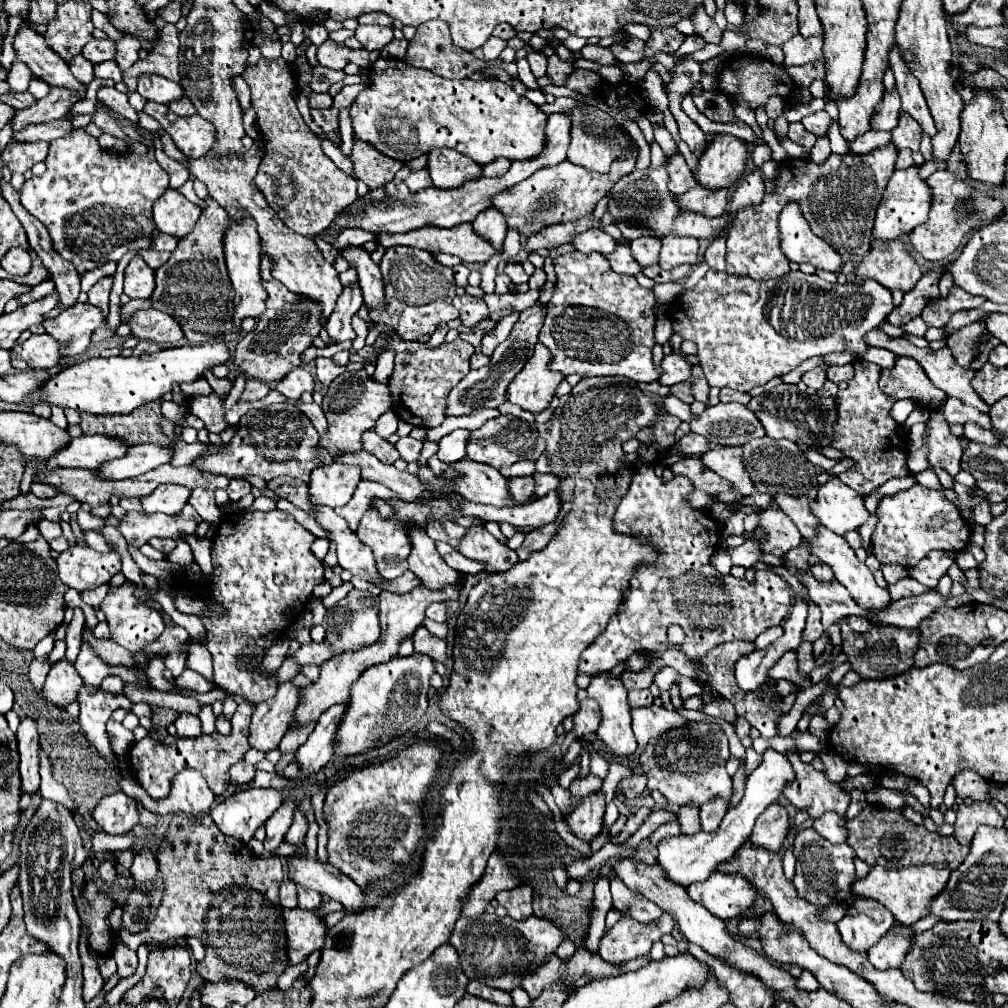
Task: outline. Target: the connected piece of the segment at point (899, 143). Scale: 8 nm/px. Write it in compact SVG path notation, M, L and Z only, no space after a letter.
M906 112L900 114L898 126L892 130L892 144L896 150L912 150L914 162L922 164L922 154L920 154L920 138L922 138L922 128L920 124Z

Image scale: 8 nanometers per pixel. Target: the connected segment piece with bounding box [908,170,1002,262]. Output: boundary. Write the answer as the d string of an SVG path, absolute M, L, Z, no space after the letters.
M936 170L928 178L928 182L930 182L930 190L932 190L928 222L918 226L918 228L914 228L908 238L910 238L912 248L918 254L922 254L926 260L938 262L938 260L946 260L950 254L954 254L958 250L960 242L970 232L974 232L978 226L988 224L990 220L1000 216L1002 202L980 194L978 188L954 178L954 174L948 172L948 170Z

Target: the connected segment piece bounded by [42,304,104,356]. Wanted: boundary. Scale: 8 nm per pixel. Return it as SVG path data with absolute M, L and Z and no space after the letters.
M76 304L74 308L64 310L52 320L44 320L42 326L58 344L62 344L62 356L84 354L90 336L98 324L102 324L102 312L90 304Z

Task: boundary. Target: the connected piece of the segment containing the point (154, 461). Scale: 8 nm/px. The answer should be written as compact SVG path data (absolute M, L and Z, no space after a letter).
M140 444L140 446L132 446L130 454L124 454L122 458L114 458L114 462L106 462L106 466L98 466L94 472L98 476L106 476L106 480L134 478L164 462L170 462L172 456L174 456L174 448Z

